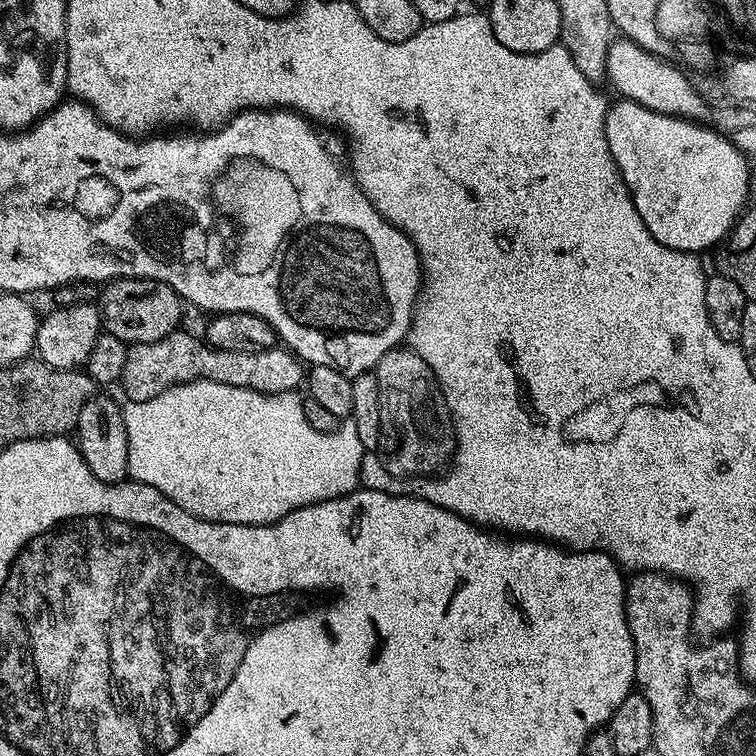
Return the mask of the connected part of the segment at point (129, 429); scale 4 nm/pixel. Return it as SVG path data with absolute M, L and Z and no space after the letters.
M195 380L185 384L176 384L170 390L158 394L150 402L128 402L123 405L124 421L126 422L126 434L128 435L128 475L135 483L154 486L170 502L182 506L191 516L197 516L210 522L222 522L223 524L245 524L246 526L258 526L259 524L276 524L286 514L290 514L299 508L305 508L318 502L333 500L344 496L347 492L355 492L362 483L372 490L384 493L399 493L401 488L399 479L389 474L379 455L368 452L358 442L358 430L351 426L342 426L330 434L322 434L306 422L304 413L304 400L296 392L280 392L276 396L269 396L262 392L255 392L249 388L238 386L226 386L222 382L210 382L209 380Z

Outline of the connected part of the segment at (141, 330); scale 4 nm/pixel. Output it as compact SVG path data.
M122 278L103 285L98 307L103 331L131 346L158 342L158 338L166 338L166 334L177 331L186 304L169 284L142 278Z

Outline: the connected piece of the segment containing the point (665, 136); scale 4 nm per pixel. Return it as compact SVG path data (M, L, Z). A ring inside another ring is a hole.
M620 98L617 101L617 104L613 103L609 107L606 118L604 119L606 142L610 146L610 154L618 166L622 178L630 190L634 206L638 210L638 214L642 214L642 222L646 222L646 230L650 230L650 234L654 234L654 238L658 238L658 242L662 242L662 246L670 246L674 250L704 254L707 248L714 247L713 249L715 249L731 233L733 226L740 219L740 214L744 211L750 199L750 193L748 193L749 157L744 152L735 148L727 135L715 127L705 126L703 123L694 120L686 120L683 116L671 116L670 114L655 112L633 100Z

